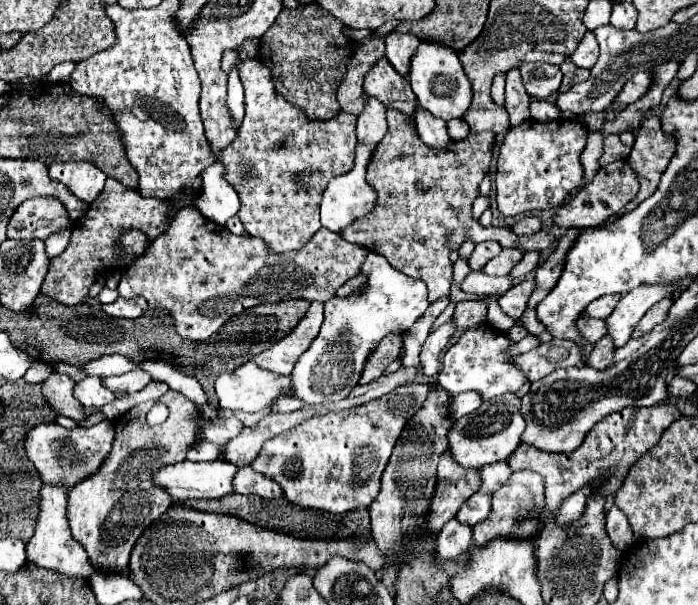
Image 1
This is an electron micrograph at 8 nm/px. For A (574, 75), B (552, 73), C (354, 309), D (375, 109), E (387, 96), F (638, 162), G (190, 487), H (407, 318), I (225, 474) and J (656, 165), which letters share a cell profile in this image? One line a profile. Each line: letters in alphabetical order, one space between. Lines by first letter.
A
B
C H
D
E
F J
G I

